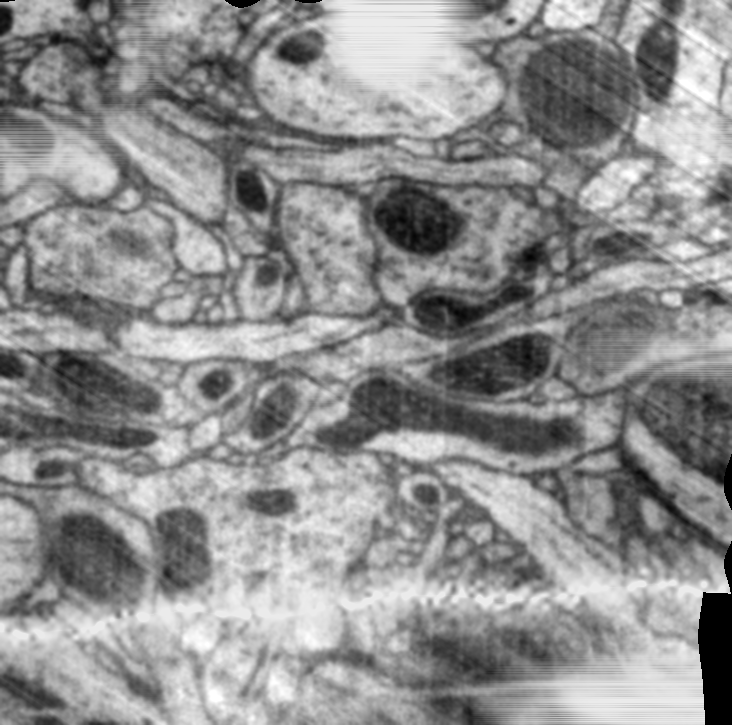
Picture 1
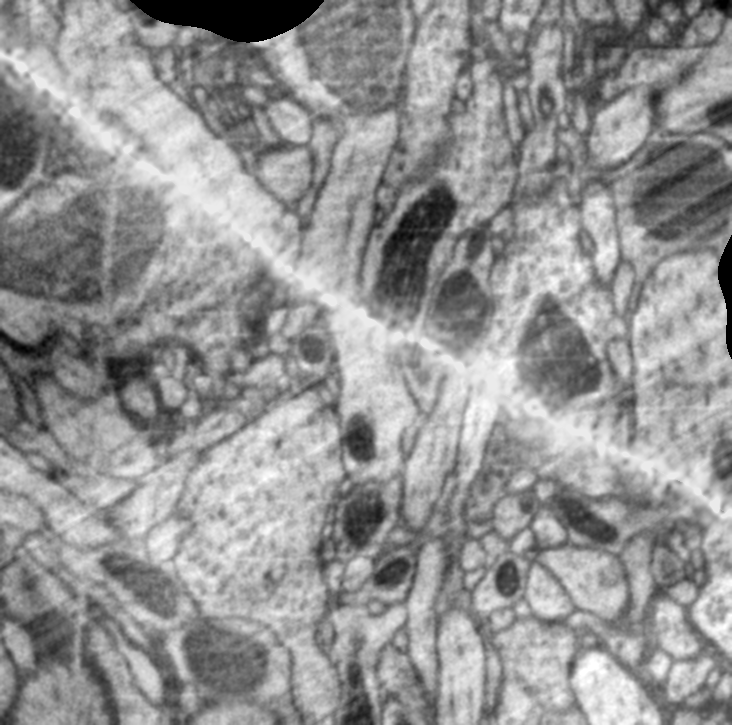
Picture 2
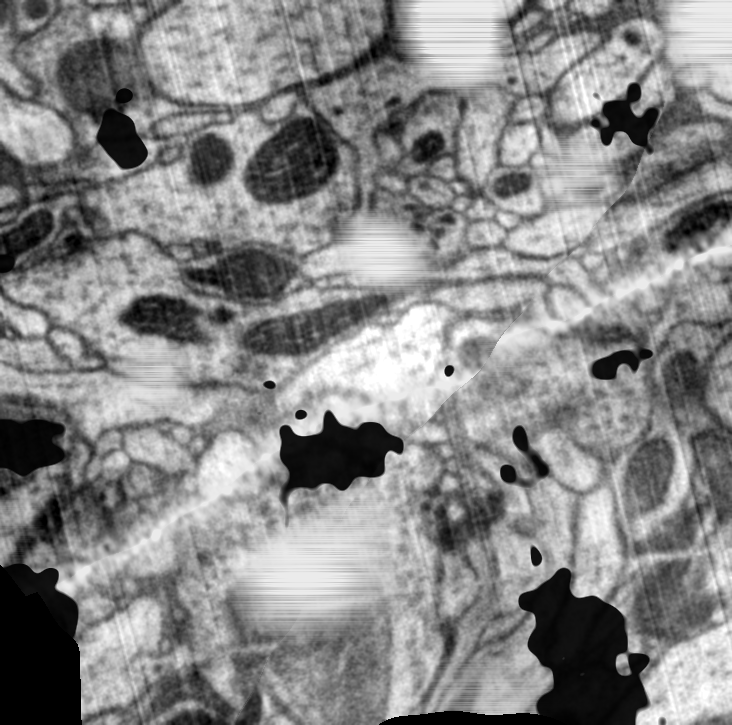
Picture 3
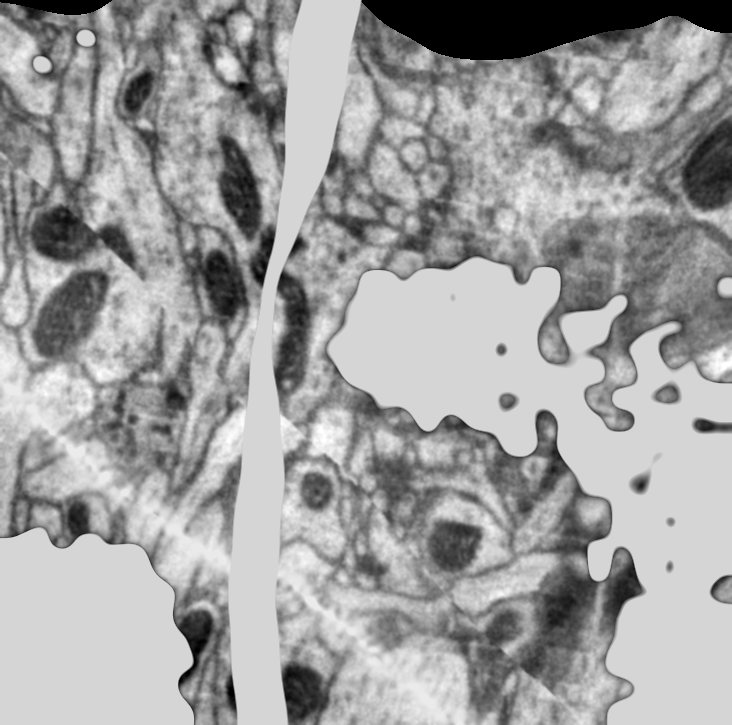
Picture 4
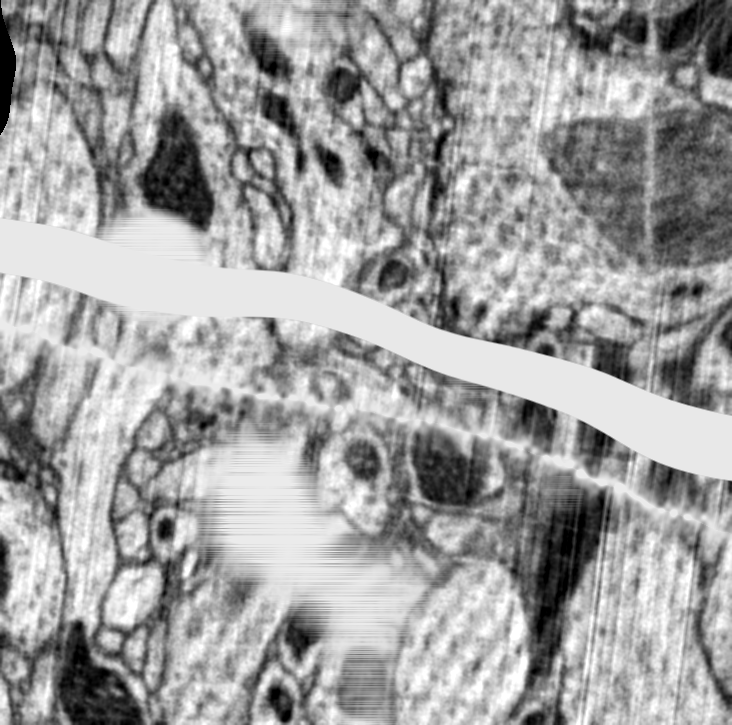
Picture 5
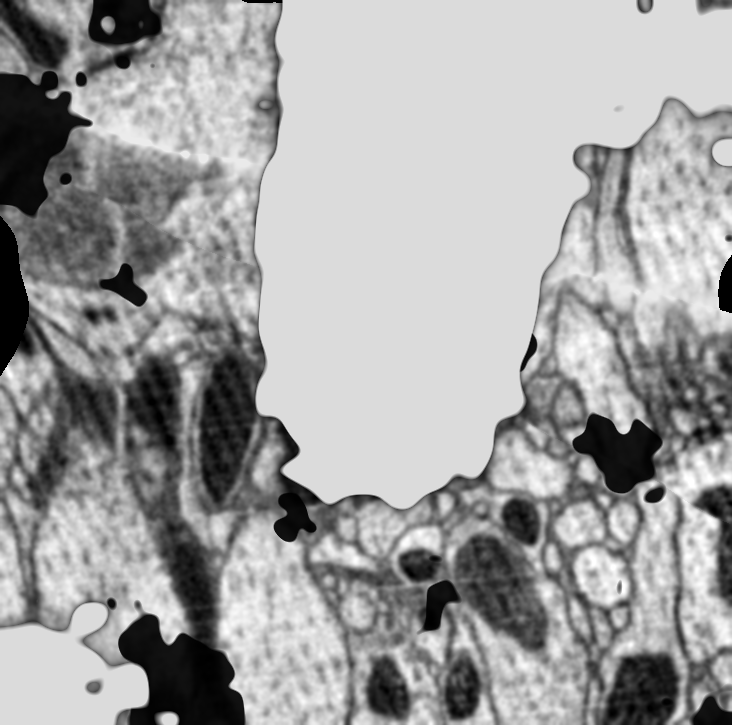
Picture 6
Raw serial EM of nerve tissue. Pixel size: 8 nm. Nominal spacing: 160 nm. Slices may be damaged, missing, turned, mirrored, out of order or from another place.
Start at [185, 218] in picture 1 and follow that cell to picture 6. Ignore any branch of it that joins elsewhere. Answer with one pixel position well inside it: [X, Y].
[624, 518]

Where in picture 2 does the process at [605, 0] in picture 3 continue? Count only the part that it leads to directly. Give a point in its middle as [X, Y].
[685, 679]

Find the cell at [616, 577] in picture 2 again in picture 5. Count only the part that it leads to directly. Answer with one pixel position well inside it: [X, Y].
[195, 475]

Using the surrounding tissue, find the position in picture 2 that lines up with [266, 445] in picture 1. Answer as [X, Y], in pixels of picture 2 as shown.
[344, 510]

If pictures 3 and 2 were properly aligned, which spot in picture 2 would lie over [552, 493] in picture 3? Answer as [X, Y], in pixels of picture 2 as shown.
[168, 498]

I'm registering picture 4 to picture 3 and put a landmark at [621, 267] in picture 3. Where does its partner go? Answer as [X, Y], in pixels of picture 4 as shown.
[210, 584]

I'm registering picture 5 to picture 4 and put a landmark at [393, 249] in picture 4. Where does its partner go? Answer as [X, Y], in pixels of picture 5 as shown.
[413, 162]

